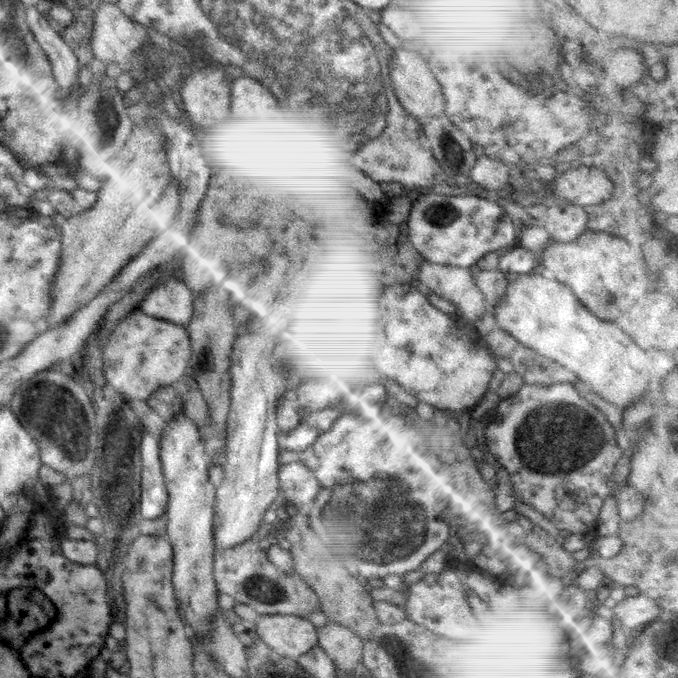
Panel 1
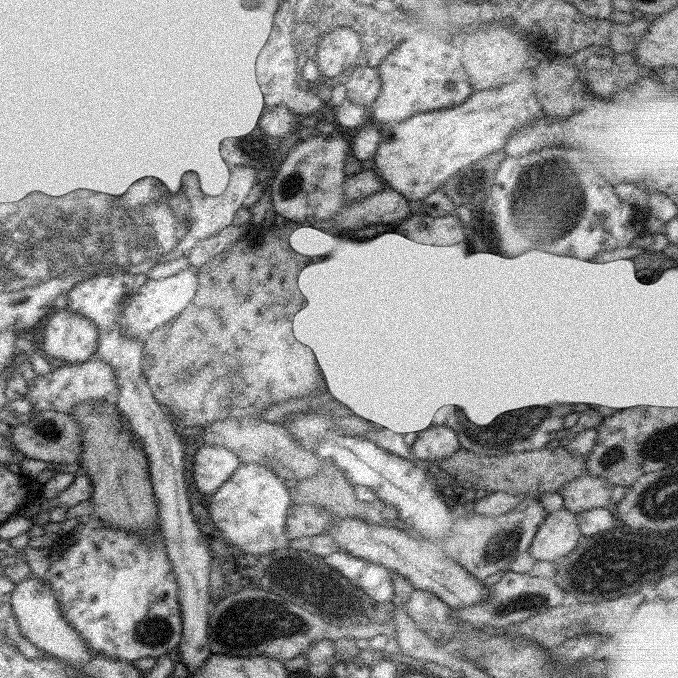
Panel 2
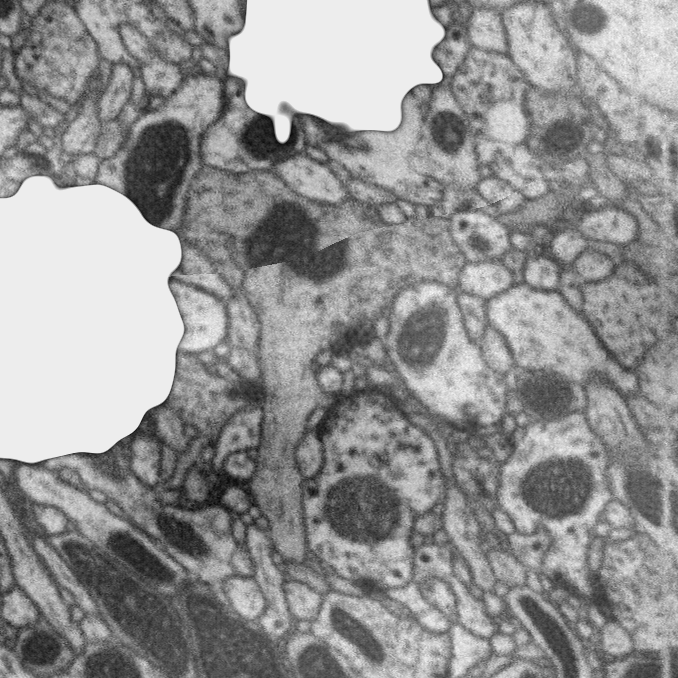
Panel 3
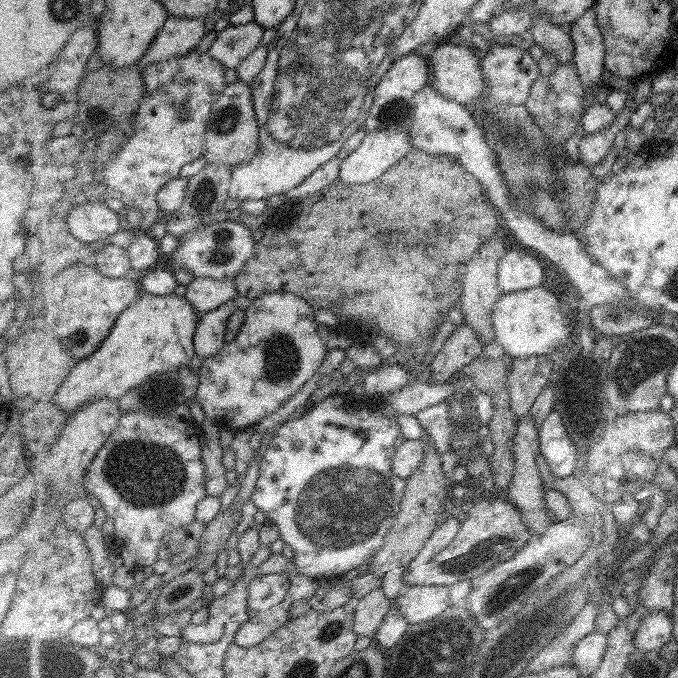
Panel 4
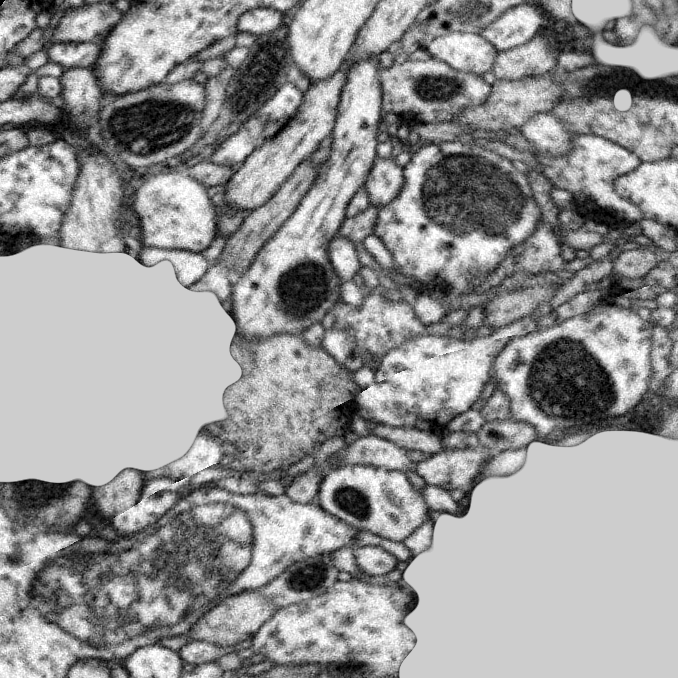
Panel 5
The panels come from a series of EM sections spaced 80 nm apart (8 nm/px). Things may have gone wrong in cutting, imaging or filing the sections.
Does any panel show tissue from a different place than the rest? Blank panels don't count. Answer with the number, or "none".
none

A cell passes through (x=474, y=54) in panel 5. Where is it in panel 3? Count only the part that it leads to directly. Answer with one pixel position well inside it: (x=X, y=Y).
(x=244, y=596)

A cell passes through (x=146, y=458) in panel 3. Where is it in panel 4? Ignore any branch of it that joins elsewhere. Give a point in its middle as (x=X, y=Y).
(x=555, y=445)

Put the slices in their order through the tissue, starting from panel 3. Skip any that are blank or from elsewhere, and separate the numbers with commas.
3, 4, 2, 1, 5

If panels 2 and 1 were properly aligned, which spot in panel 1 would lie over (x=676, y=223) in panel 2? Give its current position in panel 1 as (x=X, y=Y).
(x=605, y=565)

